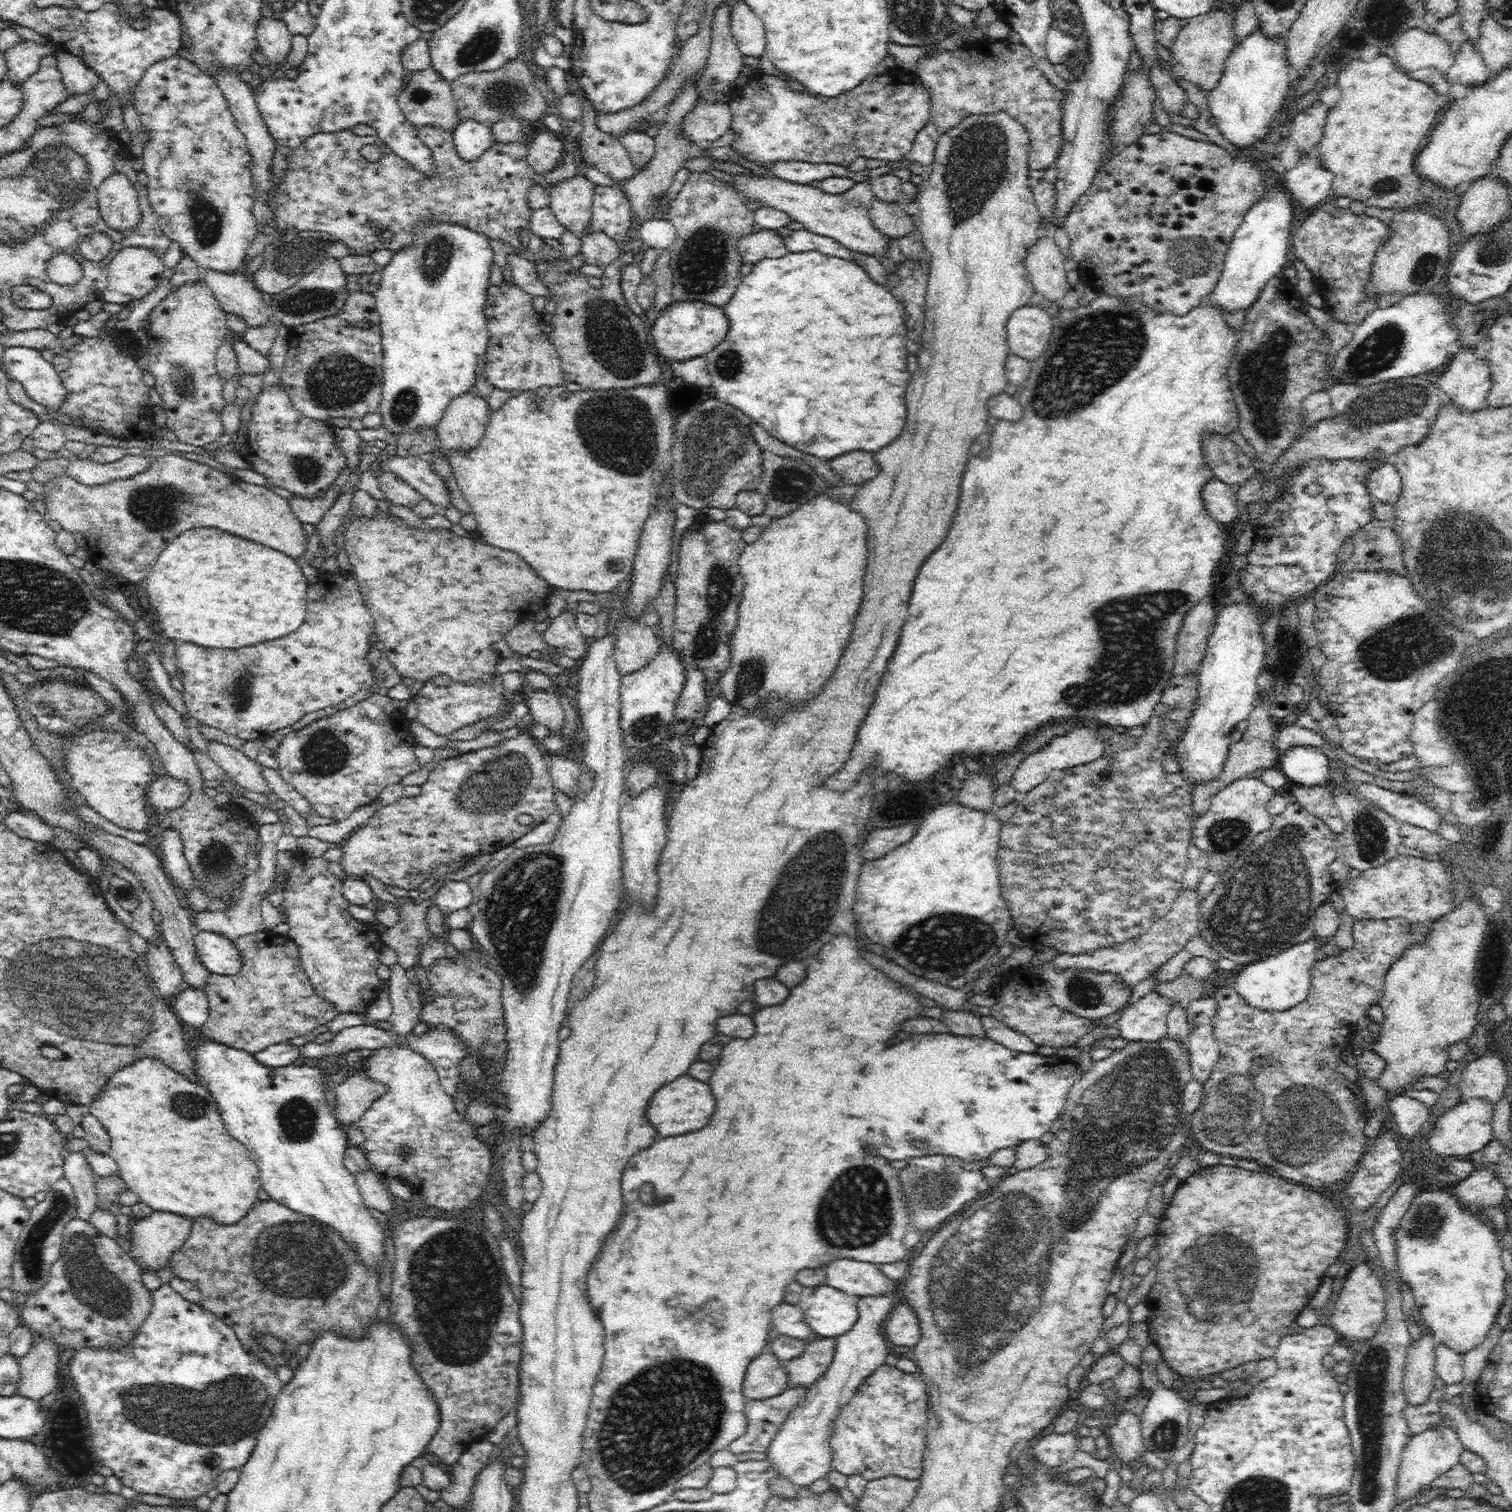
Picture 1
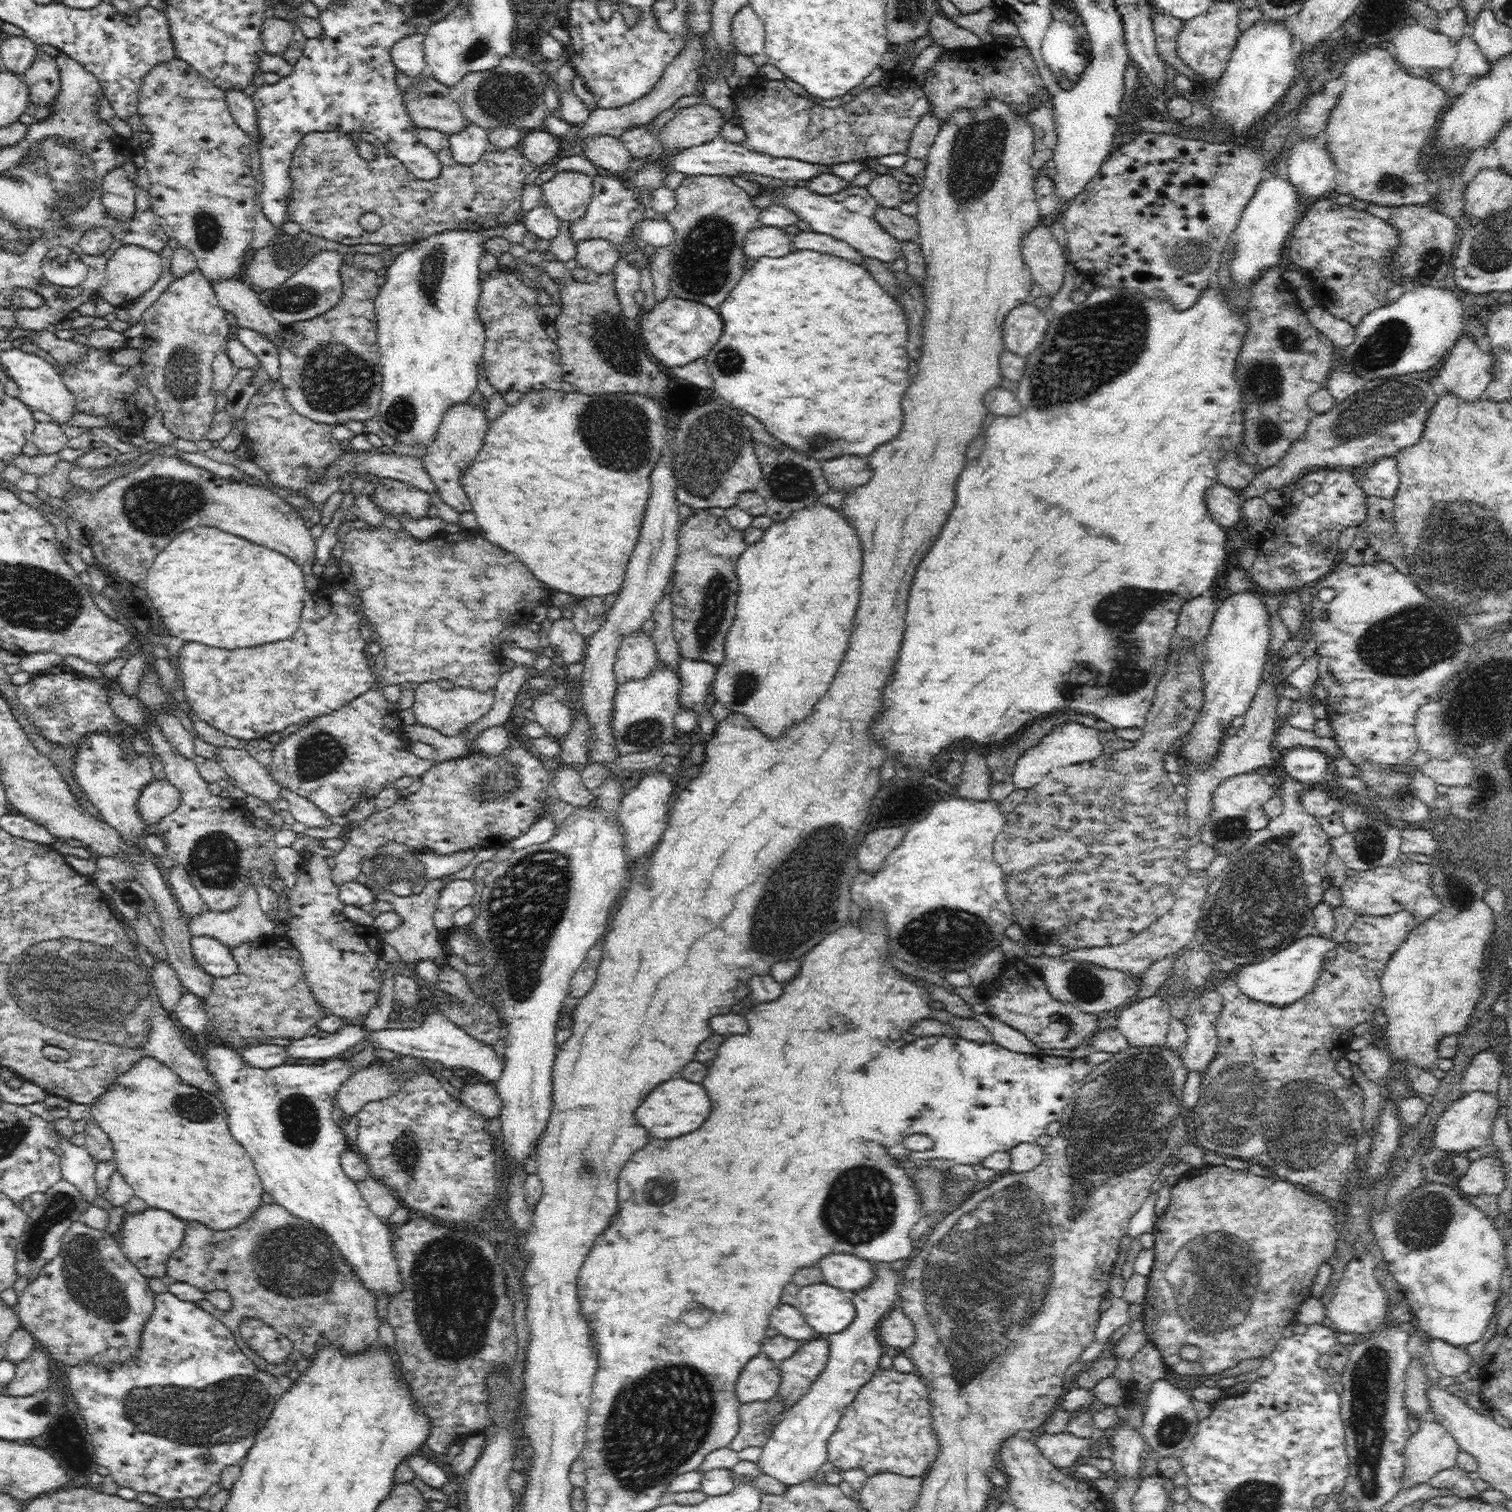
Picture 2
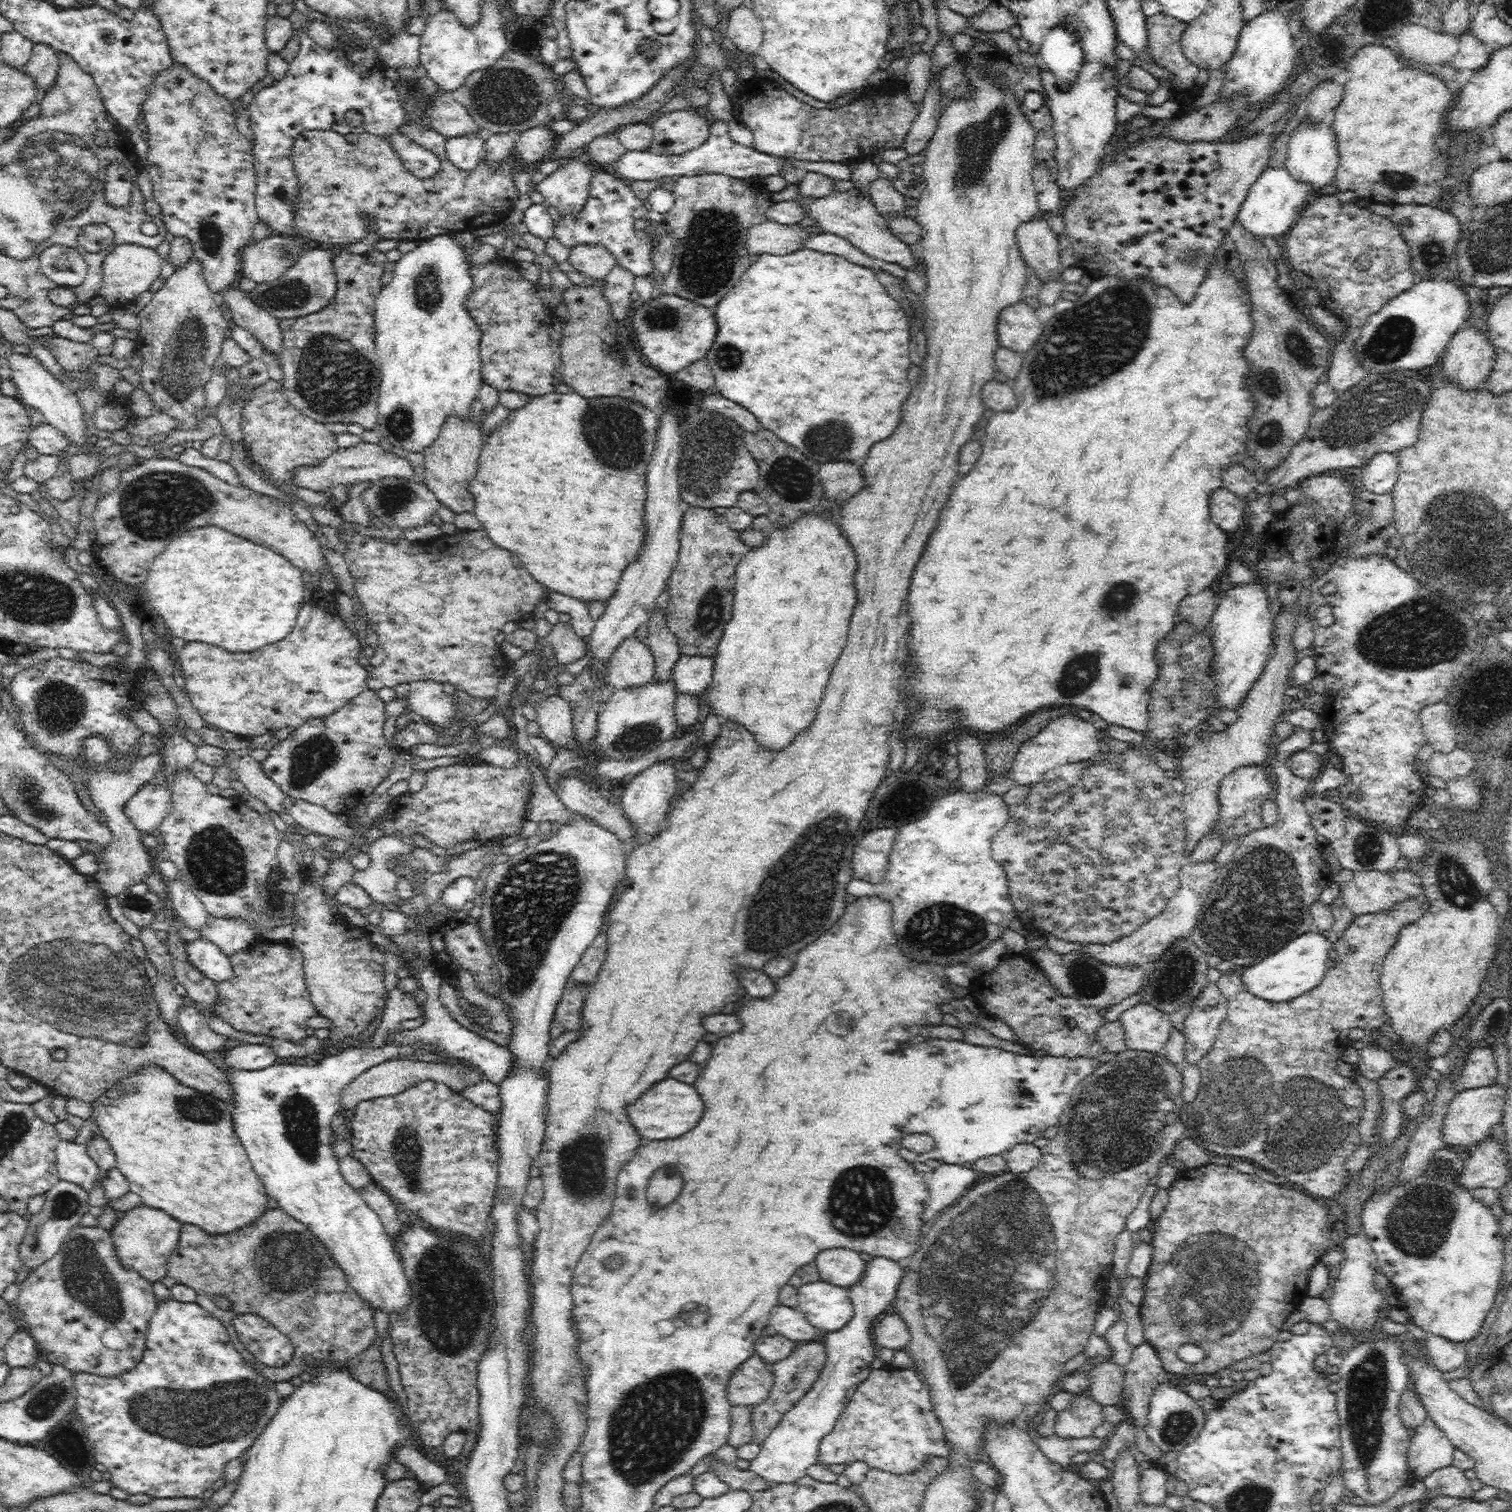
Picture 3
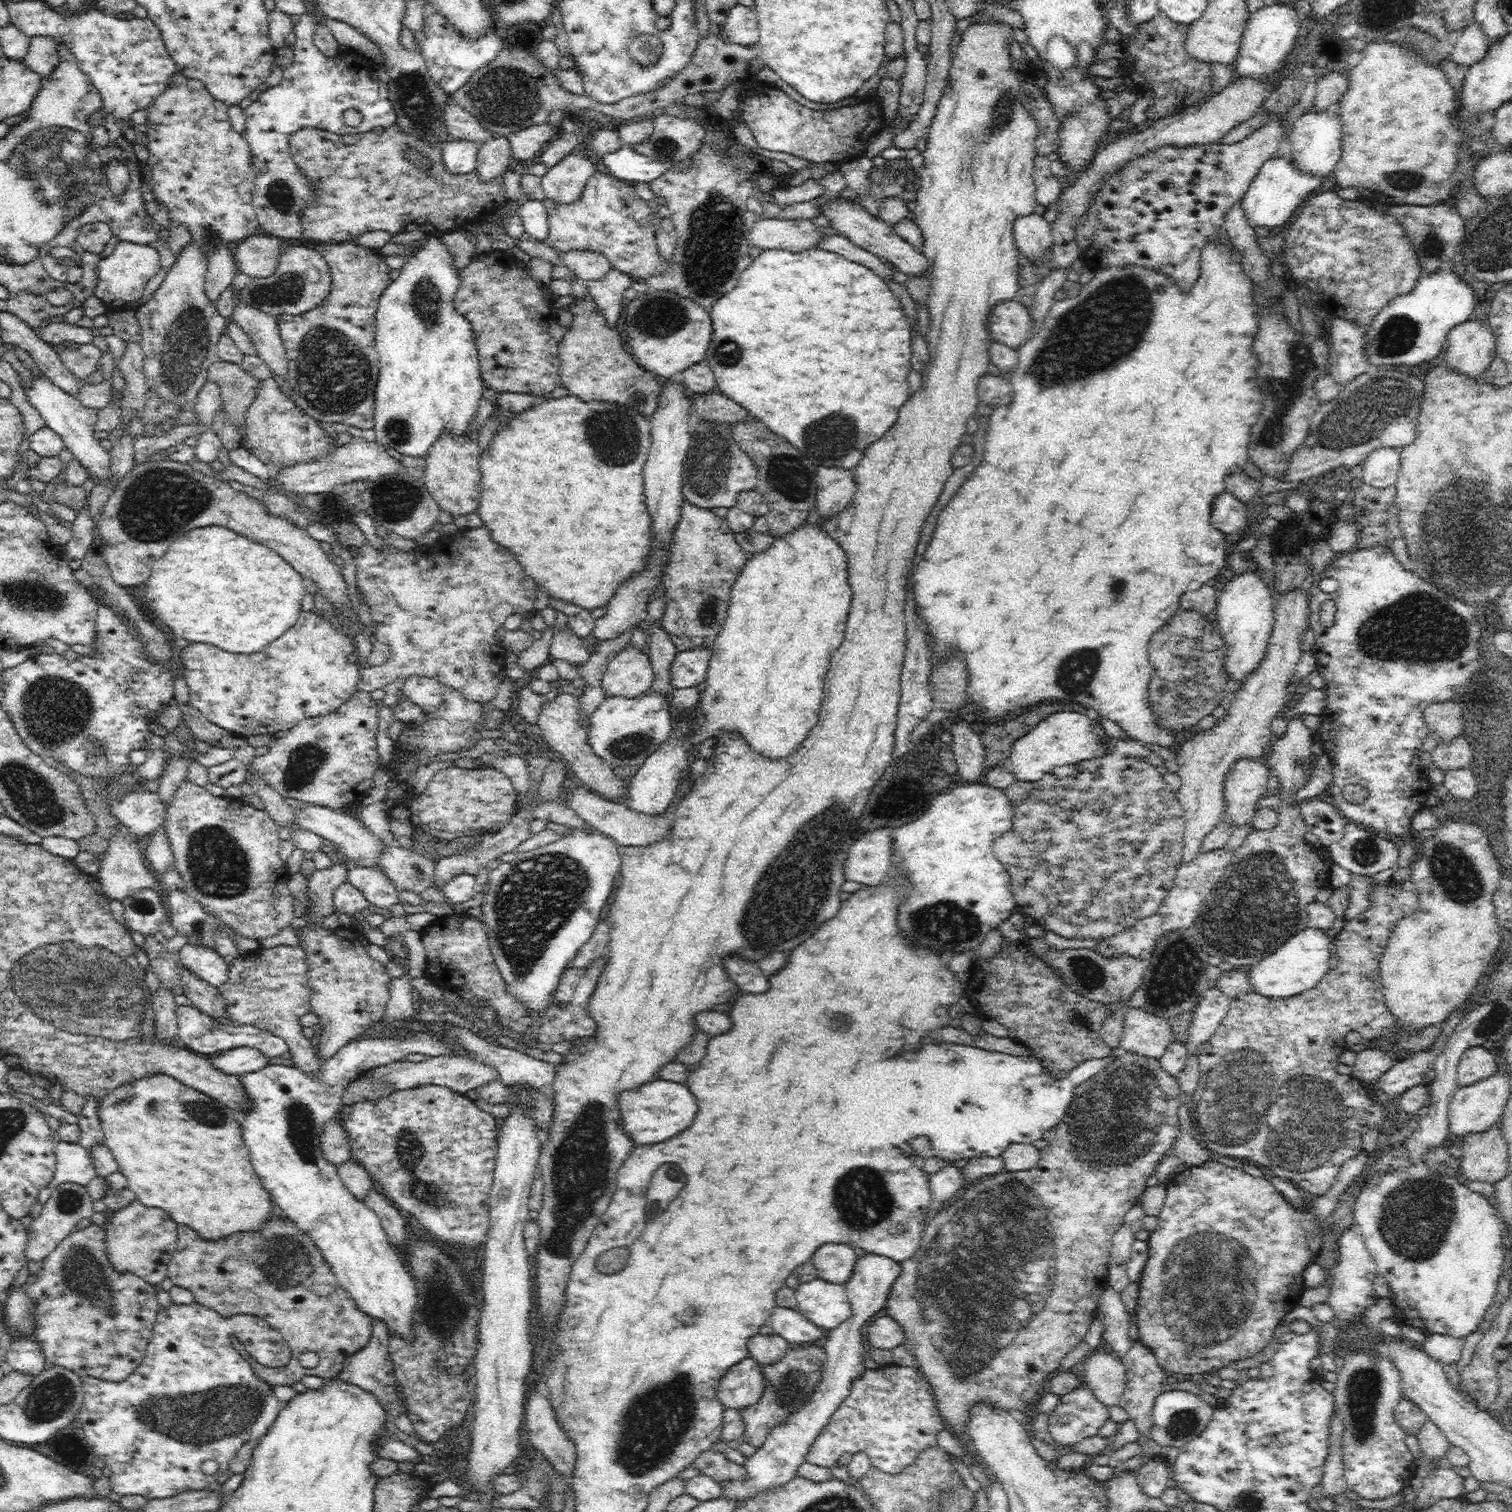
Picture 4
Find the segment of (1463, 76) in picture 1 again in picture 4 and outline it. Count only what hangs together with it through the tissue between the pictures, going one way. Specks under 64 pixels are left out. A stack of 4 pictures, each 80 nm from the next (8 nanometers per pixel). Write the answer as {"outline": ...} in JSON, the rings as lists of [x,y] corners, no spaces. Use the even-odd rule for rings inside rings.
{"outline":[[[1473,21],[1472,24],[1461,31],[1458,42],[1454,44],[1451,57],[1454,62],[1471,67],[1472,64],[1476,64],[1476,62],[1486,56],[1490,45],[1491,42],[1482,30],[1482,27]]]}

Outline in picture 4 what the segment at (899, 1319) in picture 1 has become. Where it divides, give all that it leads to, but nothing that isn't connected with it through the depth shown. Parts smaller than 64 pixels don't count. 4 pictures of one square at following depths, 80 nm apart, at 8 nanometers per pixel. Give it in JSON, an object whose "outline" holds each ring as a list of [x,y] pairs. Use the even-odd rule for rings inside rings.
{"outline":[[[894,1317],[876,1318],[863,1327],[863,1336],[873,1348],[892,1350],[904,1343],[904,1331]]]}

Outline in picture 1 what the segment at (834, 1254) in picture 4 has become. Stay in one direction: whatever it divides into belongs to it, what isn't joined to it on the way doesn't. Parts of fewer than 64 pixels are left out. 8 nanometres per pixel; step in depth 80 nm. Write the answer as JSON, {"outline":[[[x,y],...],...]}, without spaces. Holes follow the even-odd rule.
{"outline":[[[836,1258],[823,1268],[826,1271],[826,1285],[857,1297],[894,1293],[899,1287],[894,1279],[890,1279],[871,1262],[860,1262],[853,1258]]]}

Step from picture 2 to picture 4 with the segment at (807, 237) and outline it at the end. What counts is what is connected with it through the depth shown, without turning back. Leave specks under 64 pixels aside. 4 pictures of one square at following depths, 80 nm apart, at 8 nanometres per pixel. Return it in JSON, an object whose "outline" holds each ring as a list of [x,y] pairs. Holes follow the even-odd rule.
{"outline":[[[826,235],[818,244],[820,249],[828,250],[845,256],[852,262],[857,262],[866,268],[873,270],[874,274],[884,278],[884,280],[893,280],[893,270],[884,265],[879,257],[859,246],[856,246],[851,240],[842,235]]]}

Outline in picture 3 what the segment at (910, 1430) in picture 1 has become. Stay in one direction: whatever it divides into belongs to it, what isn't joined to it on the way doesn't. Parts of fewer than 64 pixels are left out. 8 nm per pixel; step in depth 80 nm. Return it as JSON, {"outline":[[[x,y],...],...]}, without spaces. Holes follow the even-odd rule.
{"outline":[[[882,1367],[870,1370],[867,1380],[860,1383],[852,1398],[849,1398],[848,1406],[838,1416],[830,1434],[822,1438],[818,1463],[849,1465],[861,1460],[869,1468],[878,1468],[894,1474],[908,1474],[912,1470],[920,1470],[926,1458],[930,1456],[948,1457],[949,1449],[946,1444],[945,1431],[931,1403],[930,1386],[923,1382],[916,1369]]]}

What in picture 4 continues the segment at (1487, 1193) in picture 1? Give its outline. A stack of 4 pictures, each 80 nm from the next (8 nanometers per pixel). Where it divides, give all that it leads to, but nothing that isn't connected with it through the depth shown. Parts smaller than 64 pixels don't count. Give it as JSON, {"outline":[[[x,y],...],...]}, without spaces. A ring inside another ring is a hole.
{"outline":[[[1493,1125],[1486,1133],[1473,1133],[1464,1139],[1460,1176],[1464,1182],[1482,1181],[1496,1185],[1509,1170],[1508,1144],[1500,1125]]]}

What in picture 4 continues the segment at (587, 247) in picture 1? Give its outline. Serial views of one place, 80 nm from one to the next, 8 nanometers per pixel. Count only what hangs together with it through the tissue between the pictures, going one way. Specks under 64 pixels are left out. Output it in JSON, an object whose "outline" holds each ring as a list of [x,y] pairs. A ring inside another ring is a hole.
{"outline":[[[571,250],[561,254],[561,263],[571,270],[578,281],[601,280],[613,268],[602,253]]]}

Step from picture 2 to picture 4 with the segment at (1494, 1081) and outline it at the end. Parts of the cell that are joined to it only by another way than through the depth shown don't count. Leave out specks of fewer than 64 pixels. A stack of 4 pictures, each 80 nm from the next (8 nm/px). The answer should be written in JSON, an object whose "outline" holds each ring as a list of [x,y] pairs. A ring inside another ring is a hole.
{"outline":[[[1481,1046],[1467,1048],[1457,1066],[1460,1085],[1470,1086],[1496,1074],[1497,1062],[1492,1052]]]}

